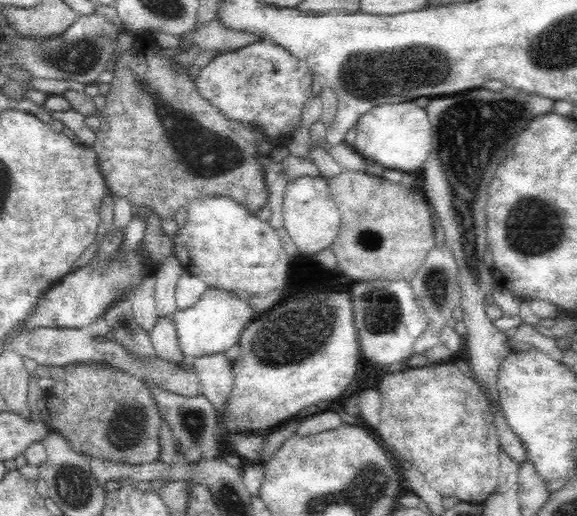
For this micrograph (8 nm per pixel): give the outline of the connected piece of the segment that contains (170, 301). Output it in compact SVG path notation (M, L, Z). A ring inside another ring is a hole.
M174 254L165 258L154 268L157 318L164 318L164 316L170 318L177 311L175 302L176 284L184 270L185 268L178 262Z

